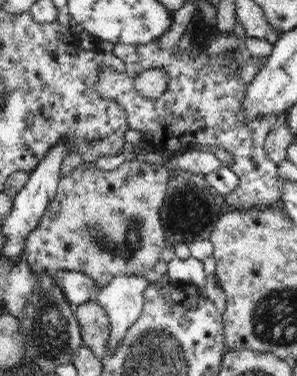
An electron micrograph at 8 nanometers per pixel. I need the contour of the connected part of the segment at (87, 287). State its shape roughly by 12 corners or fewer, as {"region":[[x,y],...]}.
{"region":[[56,270],[53,280],[72,308],[97,298],[83,272]]}

